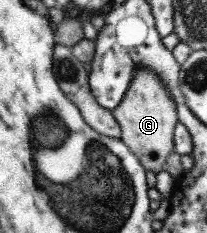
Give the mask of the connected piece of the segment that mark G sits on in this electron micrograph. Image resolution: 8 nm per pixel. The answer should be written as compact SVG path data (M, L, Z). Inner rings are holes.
M137 65L131 74L132 81L125 96L110 112L119 126L120 140L137 157L144 170L157 174L163 171L165 159L173 151L173 131L178 122L175 102L169 98L161 81L158 81L157 73Z

